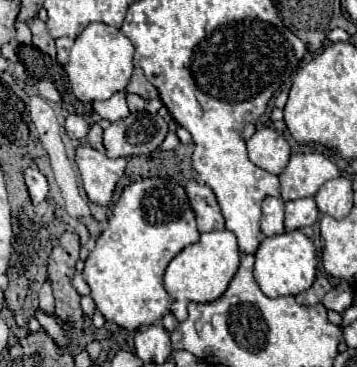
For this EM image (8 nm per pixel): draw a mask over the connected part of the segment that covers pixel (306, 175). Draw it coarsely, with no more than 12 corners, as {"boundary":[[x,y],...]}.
{"boundary":[[321,153],[291,155],[279,175],[281,199],[313,197],[339,177]]}

